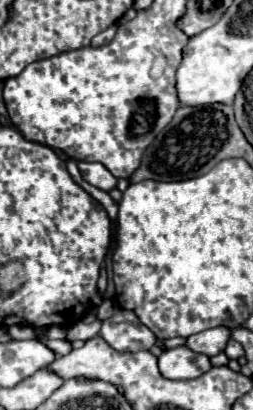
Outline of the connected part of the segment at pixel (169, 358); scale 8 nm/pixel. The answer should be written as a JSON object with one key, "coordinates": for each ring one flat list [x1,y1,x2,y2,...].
{"coordinates":[[174,347,158,357,158,367,166,379,194,379,206,373,212,365,202,353,194,353,188,347]]}

